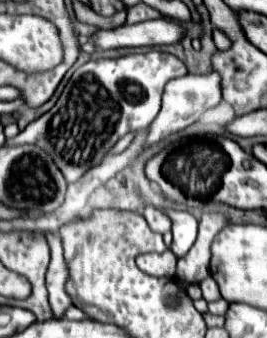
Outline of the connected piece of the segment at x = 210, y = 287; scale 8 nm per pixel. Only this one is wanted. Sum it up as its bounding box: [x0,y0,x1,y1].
[199,276,221,302]

